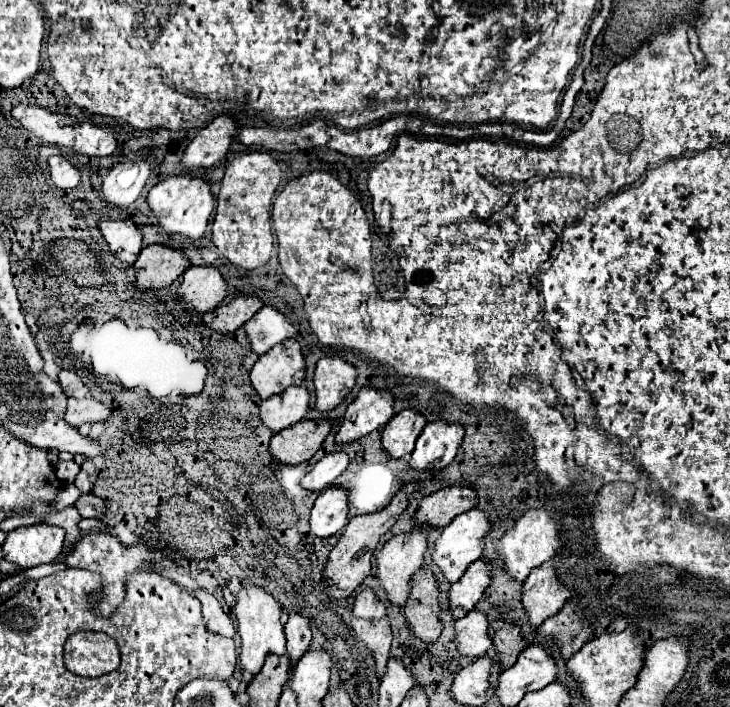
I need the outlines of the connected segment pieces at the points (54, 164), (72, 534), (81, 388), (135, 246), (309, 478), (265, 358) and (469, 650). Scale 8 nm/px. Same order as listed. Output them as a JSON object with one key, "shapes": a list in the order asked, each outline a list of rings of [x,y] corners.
{"shapes":[[[[54,155],[48,159],[50,165],[50,175],[52,175],[52,183],[60,189],[68,189],[68,187],[78,187],[82,183],[80,173],[76,169],[74,163],[70,163],[66,157],[62,155]]],[[[68,507],[60,513],[48,515],[44,519],[48,525],[58,525],[66,531],[66,547],[74,545],[80,539],[80,529],[78,529],[78,521],[80,521],[80,513],[76,511],[76,507]]],[[[68,369],[60,371],[60,385],[62,385],[62,391],[66,397],[84,399],[90,393],[90,389],[84,385],[82,377],[76,375],[74,371],[68,371]]],[[[124,219],[124,221],[102,221],[100,223],[100,231],[106,239],[106,243],[110,245],[112,253],[116,253],[116,257],[120,257],[126,263],[134,263],[138,253],[142,251],[142,231],[138,229],[138,225],[132,219]]],[[[344,451],[326,453],[314,465],[314,469],[304,477],[302,485],[310,491],[324,491],[336,481],[336,477],[340,477],[342,471],[346,471],[348,465],[350,465],[350,457]]],[[[286,339],[274,345],[256,361],[250,379],[262,399],[278,395],[290,385],[302,385],[306,379],[306,363],[300,343]]],[[[478,609],[458,619],[456,621],[456,639],[454,639],[458,653],[466,657],[478,657],[490,651],[494,643],[488,633],[488,627],[490,627],[490,619]]]]}

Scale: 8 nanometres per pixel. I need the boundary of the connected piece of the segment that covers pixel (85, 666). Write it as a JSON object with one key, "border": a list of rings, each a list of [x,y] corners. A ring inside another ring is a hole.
{"border":[[[78,631],[64,645],[64,665],[74,675],[100,677],[120,665],[120,651],[106,633]]]}

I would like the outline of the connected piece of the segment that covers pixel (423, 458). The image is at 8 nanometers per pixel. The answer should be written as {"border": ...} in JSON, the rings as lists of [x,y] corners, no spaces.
{"border":[[[432,421],[424,427],[416,441],[416,449],[410,455],[410,465],[418,471],[426,469],[444,469],[458,453],[458,447],[464,439],[462,423]]]}

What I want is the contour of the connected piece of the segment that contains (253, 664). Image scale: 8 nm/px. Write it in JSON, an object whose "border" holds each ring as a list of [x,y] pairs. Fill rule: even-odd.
{"border":[[[246,587],[238,593],[238,601],[234,605],[234,613],[238,619],[238,633],[242,637],[242,651],[240,651],[240,667],[256,675],[268,653],[286,653],[286,637],[284,637],[284,615],[280,603],[262,587]]]}

